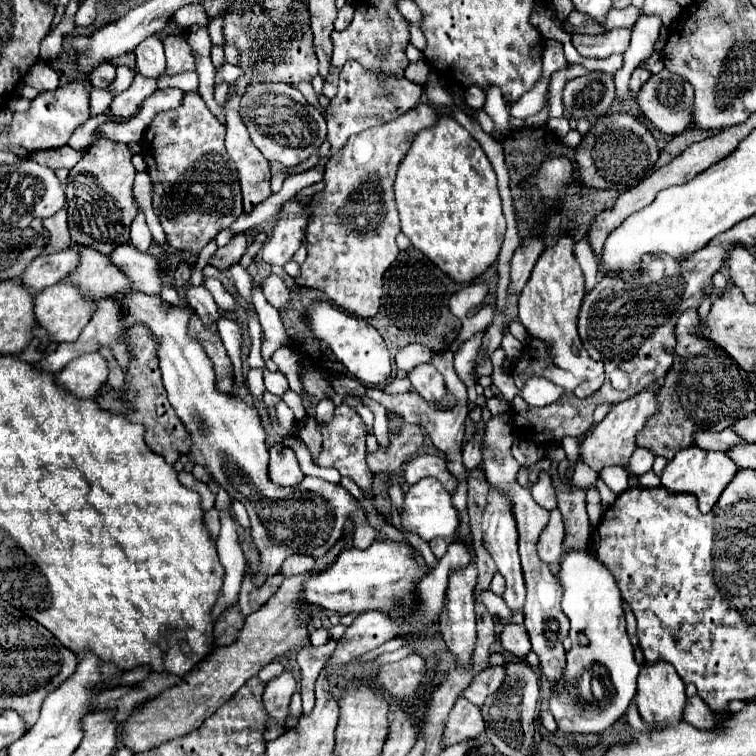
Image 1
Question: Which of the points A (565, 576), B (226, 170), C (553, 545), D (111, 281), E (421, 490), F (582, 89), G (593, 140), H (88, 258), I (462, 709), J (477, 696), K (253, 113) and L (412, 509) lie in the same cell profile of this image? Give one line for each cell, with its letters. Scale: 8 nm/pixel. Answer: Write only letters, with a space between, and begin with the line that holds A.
A
B
C
D H
E L
F
G
I
J
K

